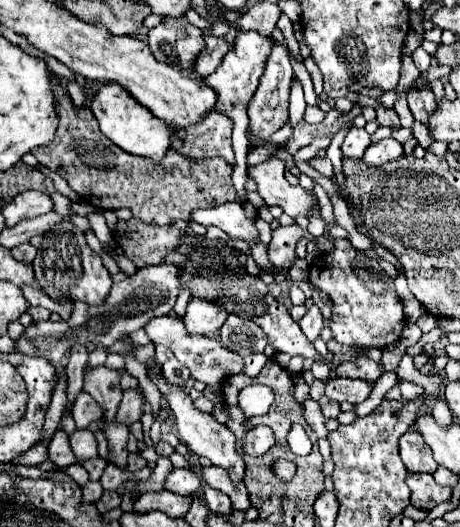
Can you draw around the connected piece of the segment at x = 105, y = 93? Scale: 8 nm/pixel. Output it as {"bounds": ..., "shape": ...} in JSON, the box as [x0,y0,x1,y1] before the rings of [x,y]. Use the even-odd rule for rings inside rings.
{"bounds":[91,85,171,163],"shape":[[[101,85],[91,105],[93,105],[91,107],[93,115],[99,121],[99,129],[117,147],[121,147],[123,151],[127,151],[131,155],[147,157],[155,163],[159,163],[163,159],[163,155],[169,149],[171,131],[167,129],[167,125],[163,125],[163,121],[159,121],[157,117],[151,117],[151,113],[147,113],[147,109],[143,109],[143,105],[139,105],[129,93],[123,93],[123,89],[119,89],[119,85]]]}

